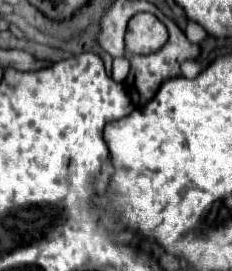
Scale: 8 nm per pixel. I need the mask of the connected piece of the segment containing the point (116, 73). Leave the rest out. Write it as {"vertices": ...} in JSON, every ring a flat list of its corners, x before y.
{"vertices":[[122,57,122,59,114,59,114,67,112,67,112,79,114,81,124,81,124,77,128,75,128,61]]}

